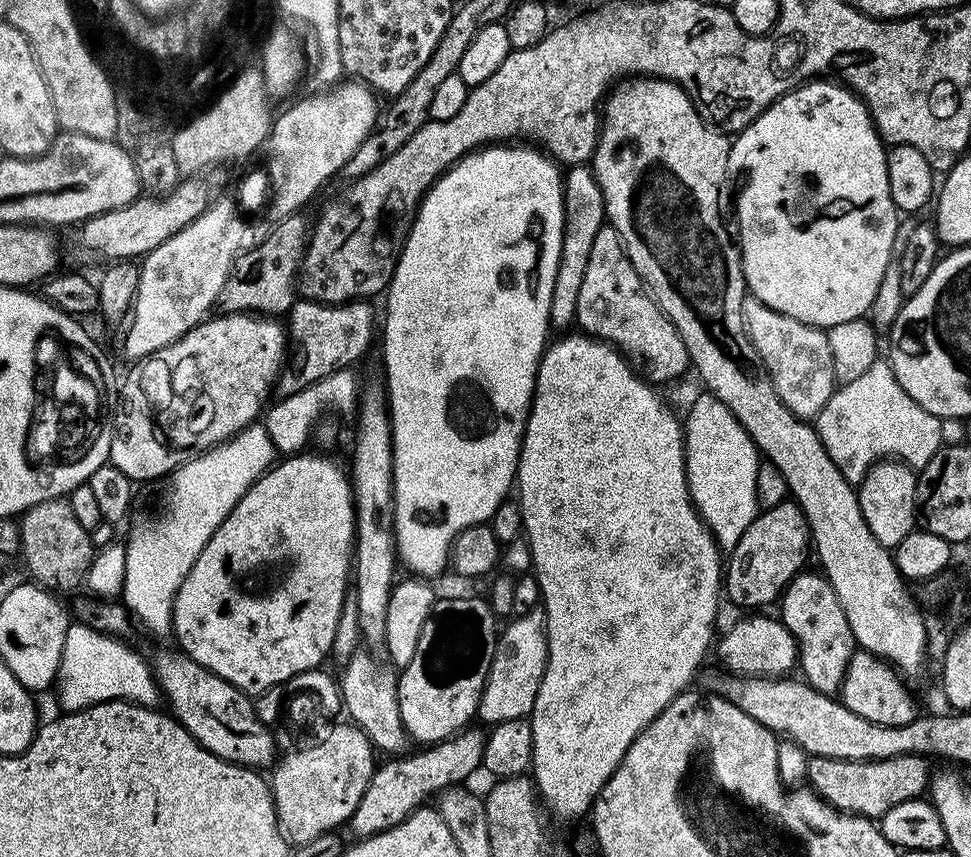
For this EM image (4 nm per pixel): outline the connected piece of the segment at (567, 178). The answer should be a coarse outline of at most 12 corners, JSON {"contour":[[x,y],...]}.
{"contour":[[588,164],[564,176],[553,329],[576,319],[594,237],[605,224]]}

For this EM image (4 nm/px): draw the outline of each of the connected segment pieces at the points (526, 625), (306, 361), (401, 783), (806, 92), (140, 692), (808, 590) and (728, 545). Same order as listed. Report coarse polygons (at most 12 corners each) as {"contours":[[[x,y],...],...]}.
{"contours":[[[543,615],[499,633],[479,719],[531,713],[548,669]],[[297,299],[275,391],[297,394],[362,359],[378,332],[364,300]],[[469,726],[385,759],[346,828],[377,836],[483,765]],[[828,78],[731,141],[747,291],[867,317],[901,217],[868,105]],[[69,638],[64,712],[107,700],[155,705],[149,661],[123,639]],[[801,571],[778,601],[803,679],[839,693],[854,651],[834,586]],[[703,395],[682,420],[696,513],[731,550],[756,517],[762,457]]]}

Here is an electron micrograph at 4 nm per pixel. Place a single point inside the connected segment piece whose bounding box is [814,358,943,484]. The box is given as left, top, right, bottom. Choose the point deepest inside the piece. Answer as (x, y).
(868, 420)

